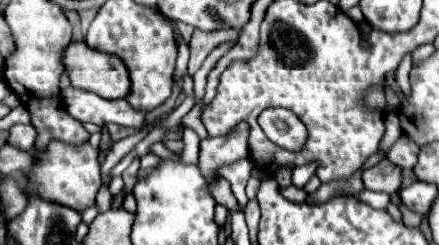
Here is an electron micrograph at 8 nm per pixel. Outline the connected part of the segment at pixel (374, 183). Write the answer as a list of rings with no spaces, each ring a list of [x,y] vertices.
[[[382,160],[380,164],[362,170],[362,182],[368,190],[374,192],[398,192],[400,190],[400,168],[394,168],[390,160]]]

